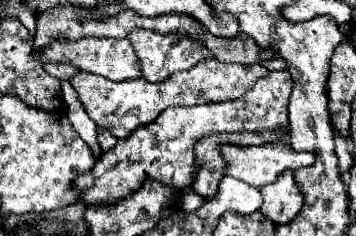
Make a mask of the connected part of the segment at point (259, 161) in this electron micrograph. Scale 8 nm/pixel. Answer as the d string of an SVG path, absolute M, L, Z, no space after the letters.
M275 141L273 145L259 145L259 147L239 147L231 143L221 143L221 155L225 161L225 175L231 175L235 179L241 179L253 187L269 185L277 179L277 175L285 169L297 169L305 165L313 165L313 153L297 153L289 145L289 141Z

